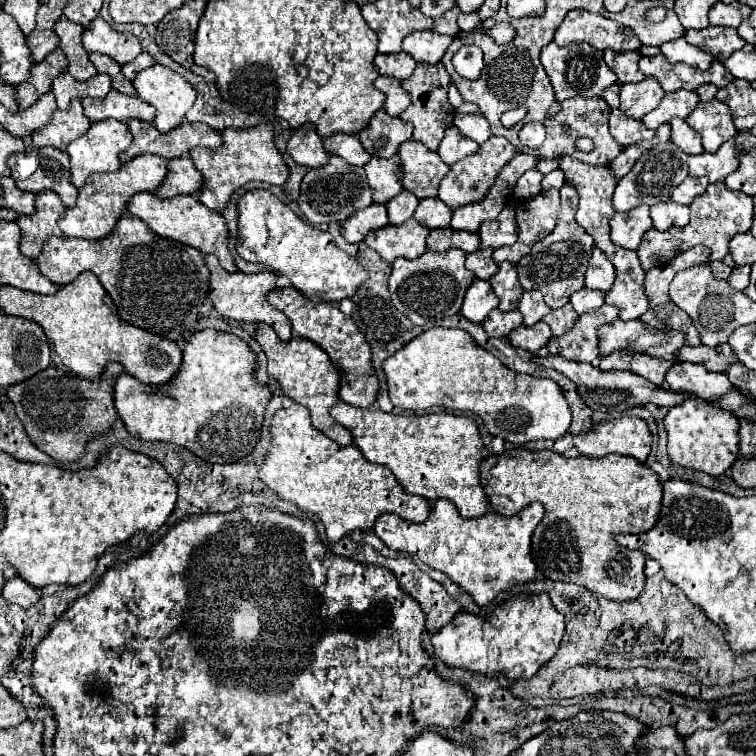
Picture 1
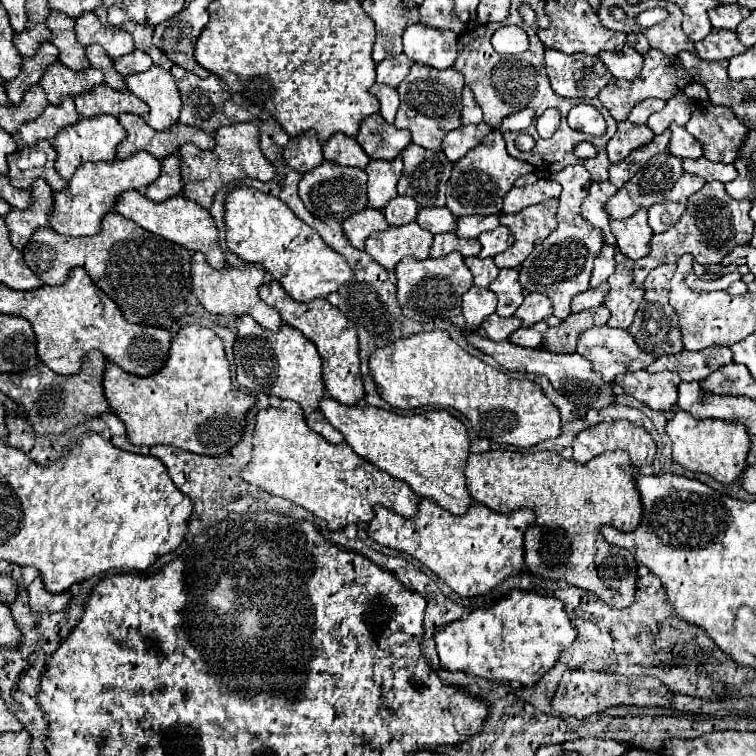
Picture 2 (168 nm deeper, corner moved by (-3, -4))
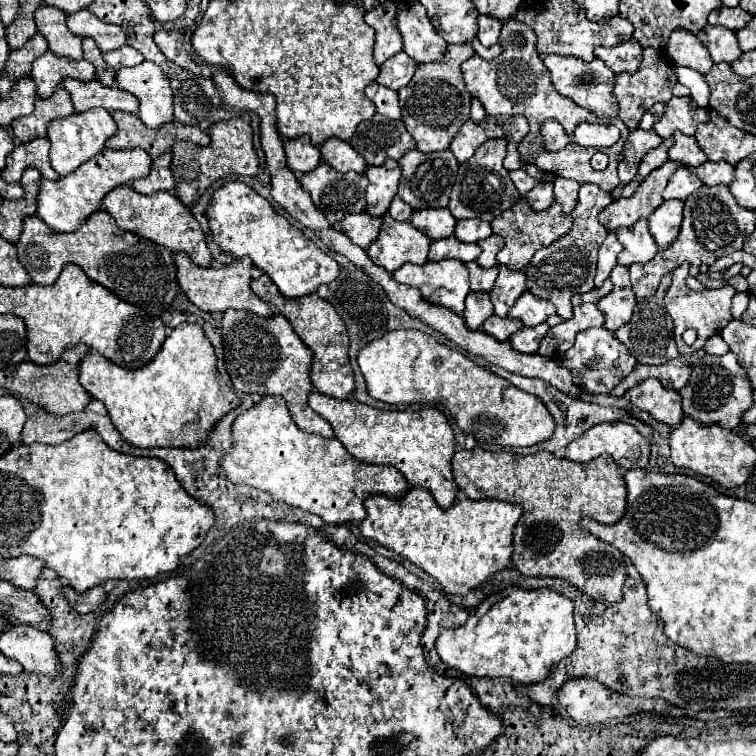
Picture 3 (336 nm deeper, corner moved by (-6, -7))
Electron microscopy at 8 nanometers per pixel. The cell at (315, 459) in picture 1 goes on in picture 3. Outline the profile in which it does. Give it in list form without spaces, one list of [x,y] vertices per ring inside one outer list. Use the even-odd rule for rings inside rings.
[[[272,395],[264,397],[234,421],[234,447],[220,463],[232,483],[268,491],[274,499],[314,513],[330,525],[362,521],[366,517],[364,499],[370,495],[380,493],[390,499],[400,499],[410,489],[398,469],[368,465],[354,459],[338,439],[324,439],[298,429],[286,401]]]

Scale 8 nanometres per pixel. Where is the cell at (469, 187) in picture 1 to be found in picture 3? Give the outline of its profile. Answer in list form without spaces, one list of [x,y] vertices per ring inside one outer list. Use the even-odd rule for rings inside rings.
[[[490,139],[466,163],[460,165],[456,183],[452,185],[450,203],[448,203],[448,209],[456,219],[478,217],[484,221],[492,221],[494,217],[498,217],[500,213],[510,209],[520,199],[516,185],[512,189],[512,179],[510,179],[508,169],[504,169],[504,165],[502,165],[504,157],[506,157],[506,141]],[[512,195],[514,195],[514,203],[512,203]]]

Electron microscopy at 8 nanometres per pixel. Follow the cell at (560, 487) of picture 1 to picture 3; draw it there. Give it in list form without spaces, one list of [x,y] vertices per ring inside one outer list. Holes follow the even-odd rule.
[[[480,447],[468,451],[458,449],[452,459],[452,473],[454,481],[458,483],[460,491],[464,491],[470,499],[498,499],[516,503],[524,509],[522,521],[514,531],[514,567],[530,577],[558,577],[580,589],[582,593],[604,601],[604,603],[618,603],[622,601],[622,585],[626,581],[626,557],[612,545],[602,543],[588,531],[580,527],[584,517],[594,517],[600,523],[614,525],[626,513],[626,483],[624,475],[620,473],[616,461],[608,455],[600,455],[590,463],[574,463],[568,459],[556,459],[548,451],[540,451],[536,455],[516,455],[506,451],[484,451]]]

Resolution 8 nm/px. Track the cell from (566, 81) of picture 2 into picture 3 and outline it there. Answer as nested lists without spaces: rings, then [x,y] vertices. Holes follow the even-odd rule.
[[[542,55],[544,65],[550,71],[550,79],[552,85],[556,87],[556,91],[568,99],[572,99],[574,103],[604,115],[604,117],[616,117],[618,115],[618,105],[612,97],[612,85],[614,85],[614,71],[608,69],[600,59],[594,59],[590,63],[580,61],[576,57],[564,57],[564,55]]]

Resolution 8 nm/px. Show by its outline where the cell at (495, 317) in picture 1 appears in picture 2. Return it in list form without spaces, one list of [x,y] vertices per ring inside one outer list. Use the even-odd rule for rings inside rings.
[[[491,314],[489,318],[485,318],[485,322],[481,324],[481,328],[487,332],[487,338],[493,342],[501,342],[507,340],[509,334],[517,328],[521,328],[521,320],[511,316],[511,318],[501,318],[497,314]]]

